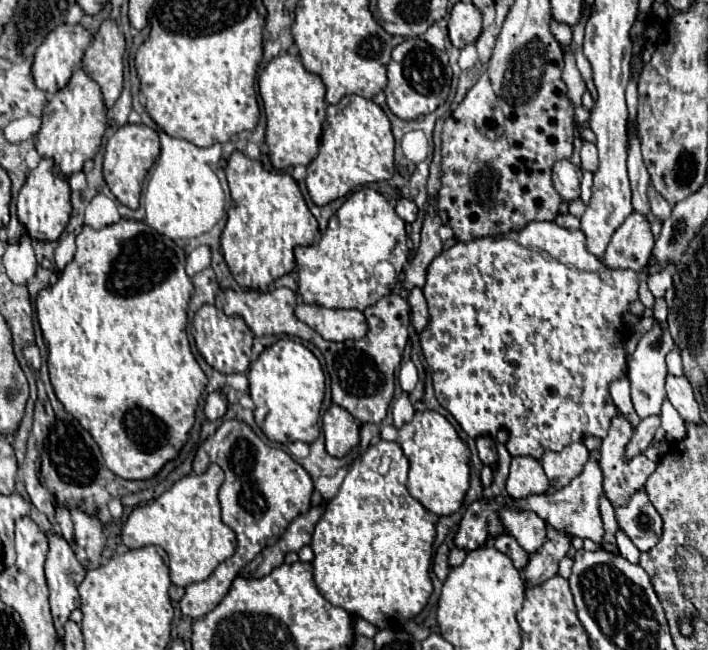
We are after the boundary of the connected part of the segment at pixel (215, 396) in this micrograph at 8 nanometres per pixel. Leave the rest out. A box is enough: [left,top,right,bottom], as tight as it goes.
[204,391,226,421]

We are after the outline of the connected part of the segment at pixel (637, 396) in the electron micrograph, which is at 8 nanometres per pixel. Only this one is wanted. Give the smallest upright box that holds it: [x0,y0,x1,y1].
[628,325,674,417]

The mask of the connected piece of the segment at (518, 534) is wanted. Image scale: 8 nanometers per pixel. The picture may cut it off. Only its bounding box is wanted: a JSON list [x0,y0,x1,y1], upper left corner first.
[502,509,548,555]

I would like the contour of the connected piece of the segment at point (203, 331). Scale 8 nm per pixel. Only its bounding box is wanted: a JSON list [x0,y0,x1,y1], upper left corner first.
[192,305,252,375]

